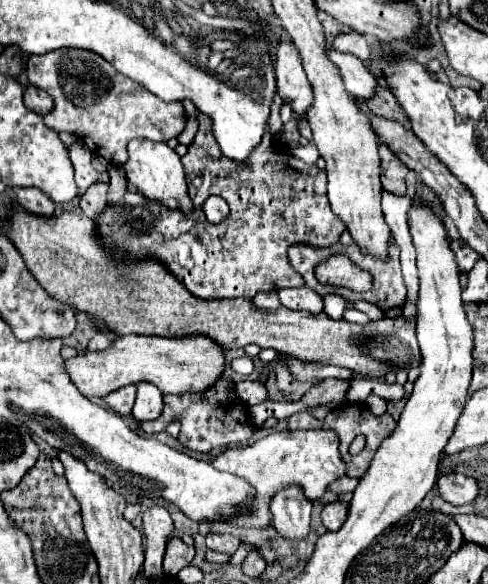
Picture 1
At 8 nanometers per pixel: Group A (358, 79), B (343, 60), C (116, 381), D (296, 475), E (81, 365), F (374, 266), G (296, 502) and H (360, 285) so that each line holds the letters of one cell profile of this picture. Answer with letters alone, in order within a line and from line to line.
A B
C E
D
F
G
H

